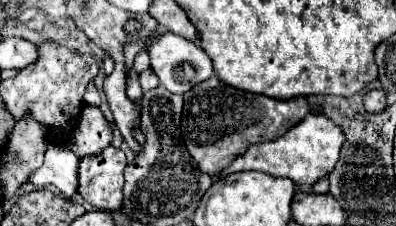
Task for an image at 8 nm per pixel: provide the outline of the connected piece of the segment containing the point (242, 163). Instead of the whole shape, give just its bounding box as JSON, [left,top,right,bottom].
[222,113,346,187]

